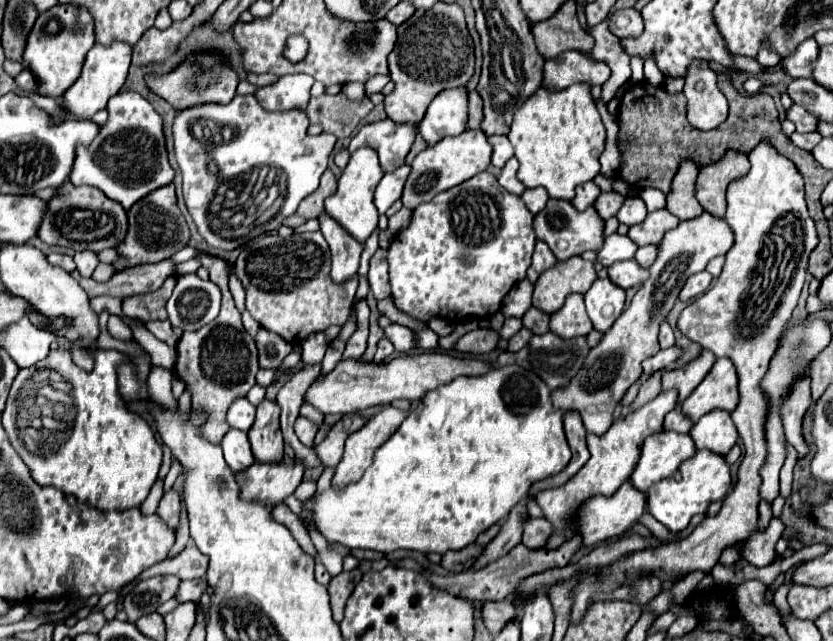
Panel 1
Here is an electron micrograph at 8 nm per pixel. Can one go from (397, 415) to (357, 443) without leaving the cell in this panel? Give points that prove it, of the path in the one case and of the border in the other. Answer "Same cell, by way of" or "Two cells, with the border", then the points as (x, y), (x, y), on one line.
Same cell, by way of (359, 441)

